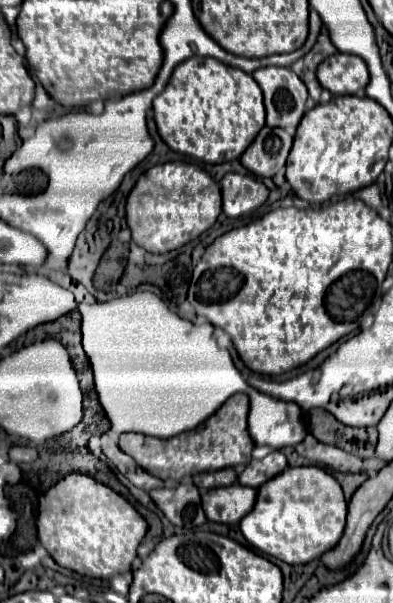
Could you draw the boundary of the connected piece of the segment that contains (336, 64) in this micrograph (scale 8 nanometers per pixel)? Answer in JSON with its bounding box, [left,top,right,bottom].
[318,53,370,95]

